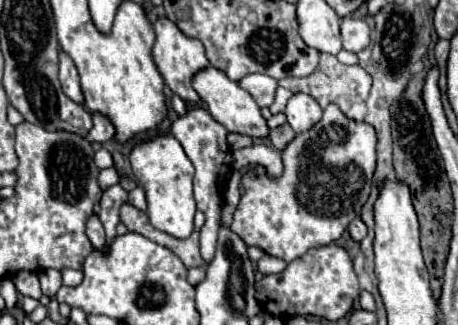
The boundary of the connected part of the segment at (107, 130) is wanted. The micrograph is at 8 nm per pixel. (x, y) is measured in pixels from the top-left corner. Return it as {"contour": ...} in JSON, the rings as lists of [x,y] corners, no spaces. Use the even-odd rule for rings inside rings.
{"contour":[[[93,112],[91,116],[93,116],[93,128],[89,130],[89,134],[85,138],[89,142],[99,142],[99,144],[111,140],[115,136],[113,122],[105,114],[99,114],[99,112]]]}

